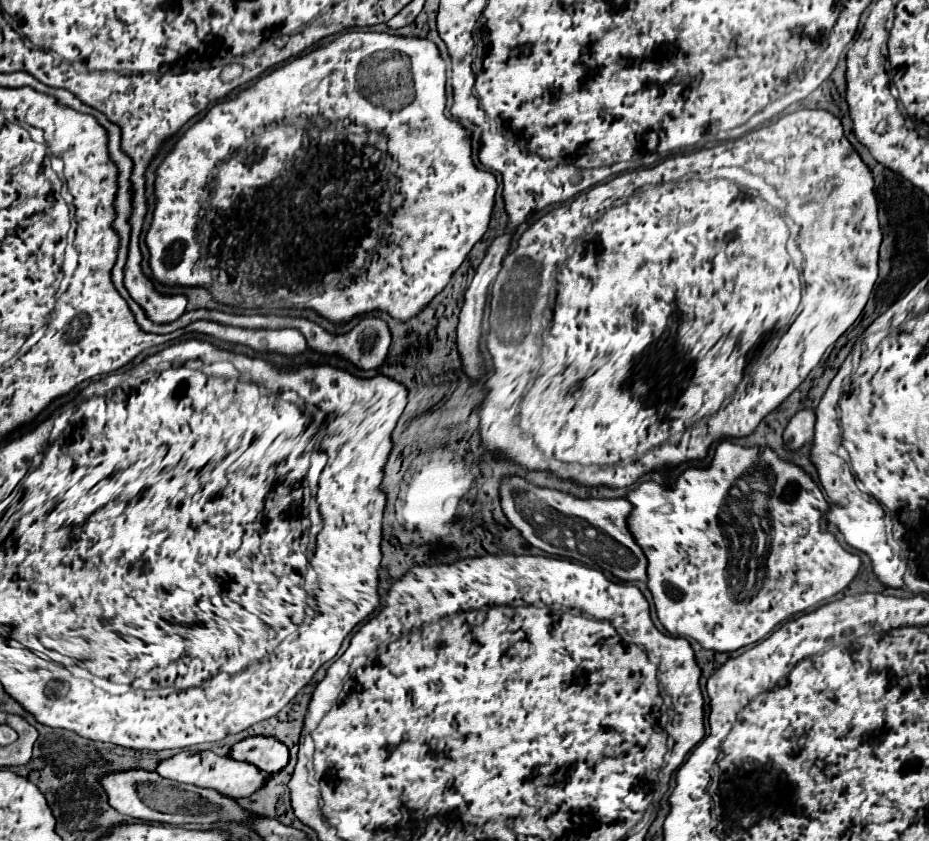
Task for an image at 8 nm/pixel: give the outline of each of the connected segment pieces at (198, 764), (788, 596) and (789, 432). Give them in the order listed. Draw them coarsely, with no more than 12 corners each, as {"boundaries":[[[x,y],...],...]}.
{"boundaries":[[[180,751],[156,773],[178,783],[248,797],[266,779],[254,765]],[[770,447],[628,491],[670,635],[732,653],[852,583]],[[814,409],[798,411],[786,431],[786,449],[814,439]]]}

